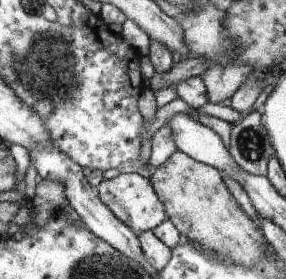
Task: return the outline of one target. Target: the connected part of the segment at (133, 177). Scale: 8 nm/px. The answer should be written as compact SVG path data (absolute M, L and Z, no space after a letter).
M125 170L114 178L102 181L96 188L101 201L113 212L113 215L140 233L153 230L167 219L164 203L161 203L149 177L143 177L134 170Z

